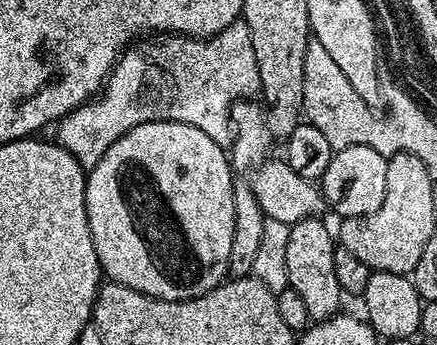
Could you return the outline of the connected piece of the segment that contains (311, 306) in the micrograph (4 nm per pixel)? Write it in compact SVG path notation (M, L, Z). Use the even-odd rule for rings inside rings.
M321 218L305 219L299 223L290 224L288 233L288 249L284 265L288 265L288 286L300 293L304 306L308 309L311 321L331 319L339 314L338 307L344 300L344 292L340 281L336 281L336 235L322 224Z

